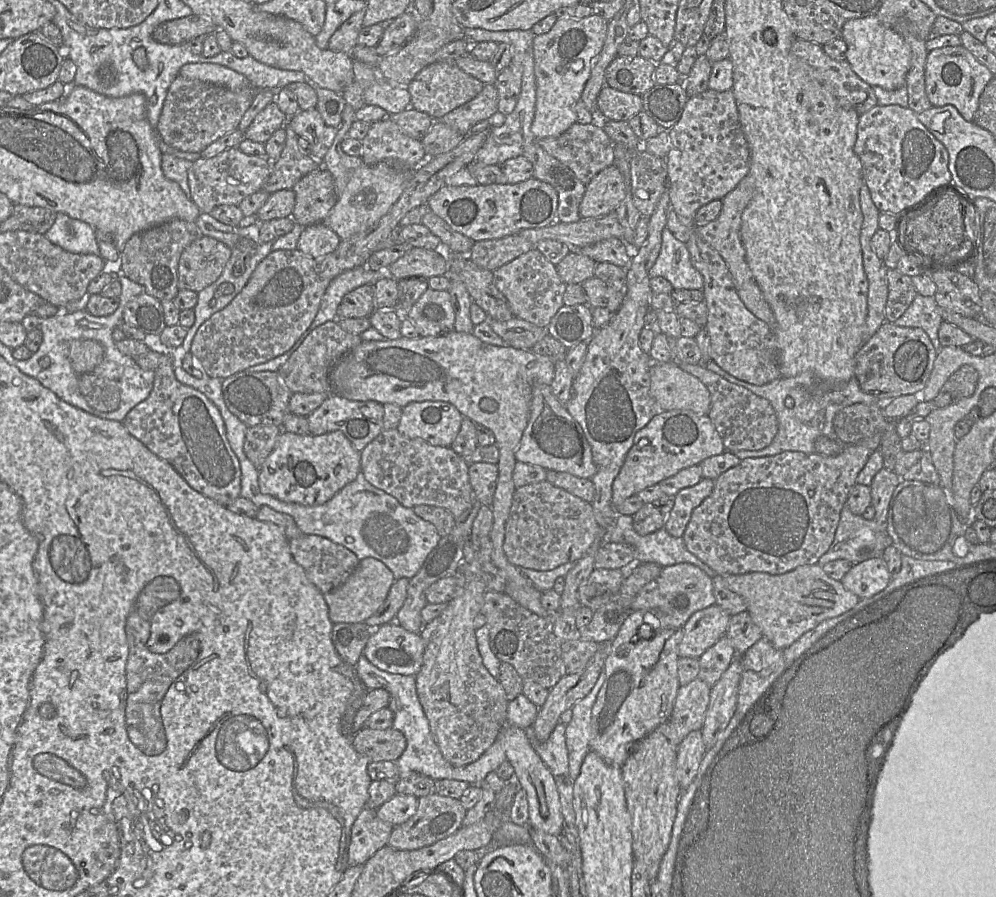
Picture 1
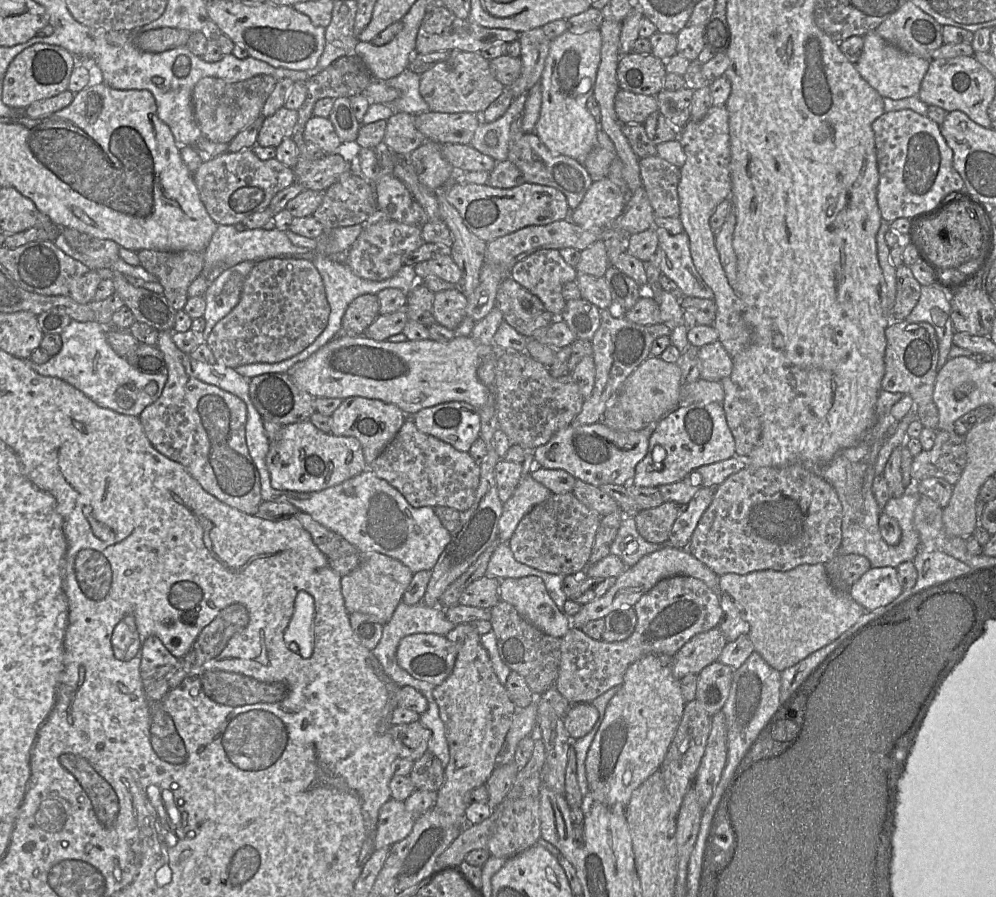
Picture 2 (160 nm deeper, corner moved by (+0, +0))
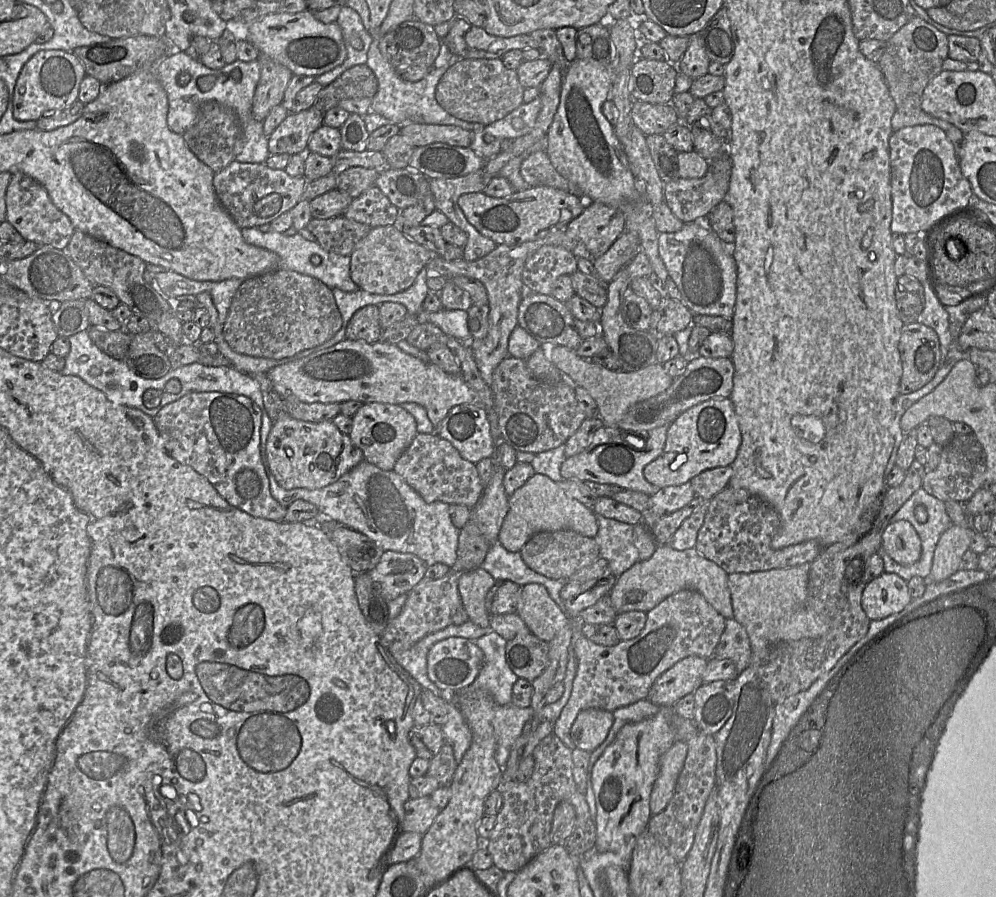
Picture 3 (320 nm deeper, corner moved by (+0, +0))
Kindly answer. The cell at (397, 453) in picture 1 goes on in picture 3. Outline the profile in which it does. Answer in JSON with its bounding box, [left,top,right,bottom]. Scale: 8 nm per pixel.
[393,433,483,508]

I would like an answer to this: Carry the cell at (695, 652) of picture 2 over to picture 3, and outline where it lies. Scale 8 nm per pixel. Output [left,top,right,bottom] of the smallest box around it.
[647,656,708,707]

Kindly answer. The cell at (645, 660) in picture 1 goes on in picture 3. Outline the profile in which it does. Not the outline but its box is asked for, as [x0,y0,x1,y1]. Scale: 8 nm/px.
[591,707,676,864]

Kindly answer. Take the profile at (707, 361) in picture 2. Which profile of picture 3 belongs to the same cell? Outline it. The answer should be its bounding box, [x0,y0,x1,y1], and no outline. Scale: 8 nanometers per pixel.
[616,355,735,438]

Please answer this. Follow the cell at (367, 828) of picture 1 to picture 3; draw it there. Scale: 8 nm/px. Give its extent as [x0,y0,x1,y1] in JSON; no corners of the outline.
[403,796,440,835]

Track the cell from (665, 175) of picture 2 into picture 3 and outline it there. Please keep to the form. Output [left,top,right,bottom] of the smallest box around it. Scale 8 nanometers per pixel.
[664,169,731,224]

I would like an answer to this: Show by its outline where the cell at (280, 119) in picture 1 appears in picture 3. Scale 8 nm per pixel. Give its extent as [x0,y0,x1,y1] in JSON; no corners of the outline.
[269,106,323,154]

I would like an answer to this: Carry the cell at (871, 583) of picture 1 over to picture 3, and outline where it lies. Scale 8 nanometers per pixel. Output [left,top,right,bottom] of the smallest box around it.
[861,572,912,620]

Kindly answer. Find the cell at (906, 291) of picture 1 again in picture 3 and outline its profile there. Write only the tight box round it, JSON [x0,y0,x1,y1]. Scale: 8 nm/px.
[895,274,925,324]

